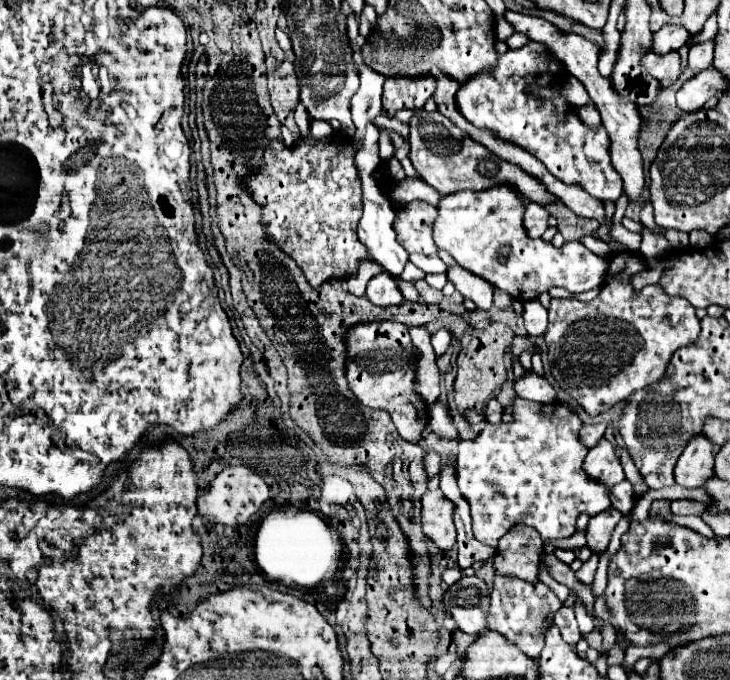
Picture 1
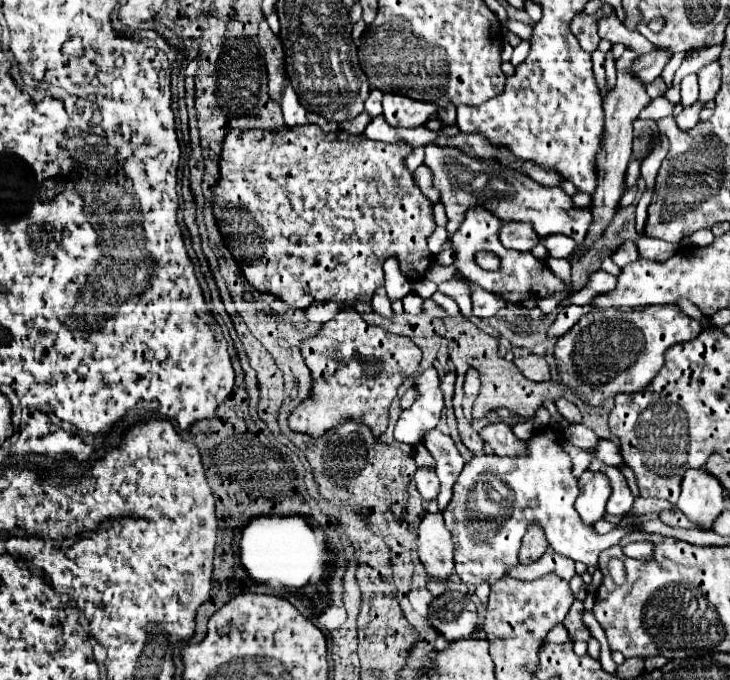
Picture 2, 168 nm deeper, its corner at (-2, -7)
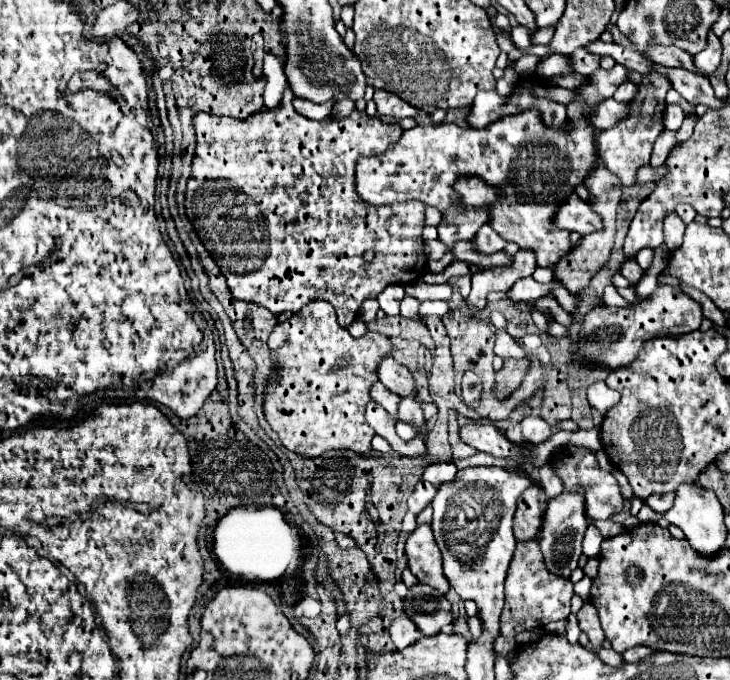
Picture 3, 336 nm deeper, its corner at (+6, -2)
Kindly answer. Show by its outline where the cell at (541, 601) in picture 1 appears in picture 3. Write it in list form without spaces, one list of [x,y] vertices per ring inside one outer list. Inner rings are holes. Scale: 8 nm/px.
[[[518,541],[512,563],[506,575],[506,605],[500,619],[500,631],[506,637],[516,637],[522,631],[544,627],[550,622],[566,619],[570,615],[572,583],[566,577],[548,573],[538,541]]]

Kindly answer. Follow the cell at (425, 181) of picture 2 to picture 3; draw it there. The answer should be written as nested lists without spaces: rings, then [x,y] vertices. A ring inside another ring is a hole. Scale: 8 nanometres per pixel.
[[[616,63],[608,71],[596,69],[586,77],[576,99],[568,103],[570,133],[564,133],[564,129],[548,129],[536,109],[502,117],[484,129],[458,127],[454,123],[408,129],[384,155],[360,157],[356,163],[356,193],[360,201],[374,207],[416,199],[446,213],[450,205],[462,207],[454,183],[460,177],[478,177],[486,181],[486,185],[500,189],[500,199],[486,207],[488,225],[500,233],[504,241],[514,241],[520,249],[534,251],[538,267],[552,269],[574,245],[570,231],[552,225],[552,217],[568,193],[584,185],[584,179],[594,169],[598,149],[592,115],[596,107],[610,99],[616,87],[626,81],[626,71],[624,65]]]

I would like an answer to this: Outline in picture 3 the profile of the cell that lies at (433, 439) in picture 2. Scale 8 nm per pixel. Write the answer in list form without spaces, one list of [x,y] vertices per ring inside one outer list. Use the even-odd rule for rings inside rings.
[[[400,397],[398,417],[400,417],[402,421],[406,421],[406,423],[422,425],[422,423],[424,423],[424,415],[422,415],[420,401],[416,401],[414,397]]]

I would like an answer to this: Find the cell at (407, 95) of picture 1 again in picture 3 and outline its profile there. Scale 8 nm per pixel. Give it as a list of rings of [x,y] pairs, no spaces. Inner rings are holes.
[[[376,91],[374,101],[378,105],[378,115],[380,117],[402,119],[402,117],[416,117],[418,115],[416,107],[412,107],[410,103],[406,103],[404,99],[400,99],[398,95],[388,93],[388,91]]]

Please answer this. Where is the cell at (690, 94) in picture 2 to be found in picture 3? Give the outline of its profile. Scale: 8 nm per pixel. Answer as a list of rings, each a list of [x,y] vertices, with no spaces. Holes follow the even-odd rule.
[[[668,105],[668,107],[666,107],[666,115],[664,115],[664,125],[666,125],[666,129],[678,131],[680,125],[682,125],[682,121],[684,121],[682,109],[680,109],[678,105]]]

